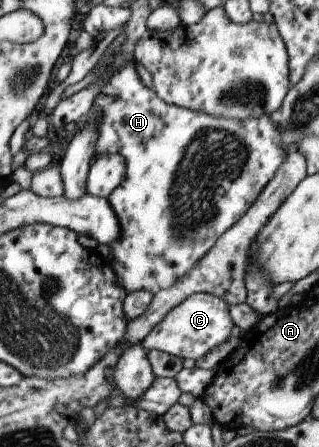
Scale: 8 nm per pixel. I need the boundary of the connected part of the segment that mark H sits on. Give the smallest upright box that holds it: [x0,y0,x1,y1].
[83,46,288,294]

